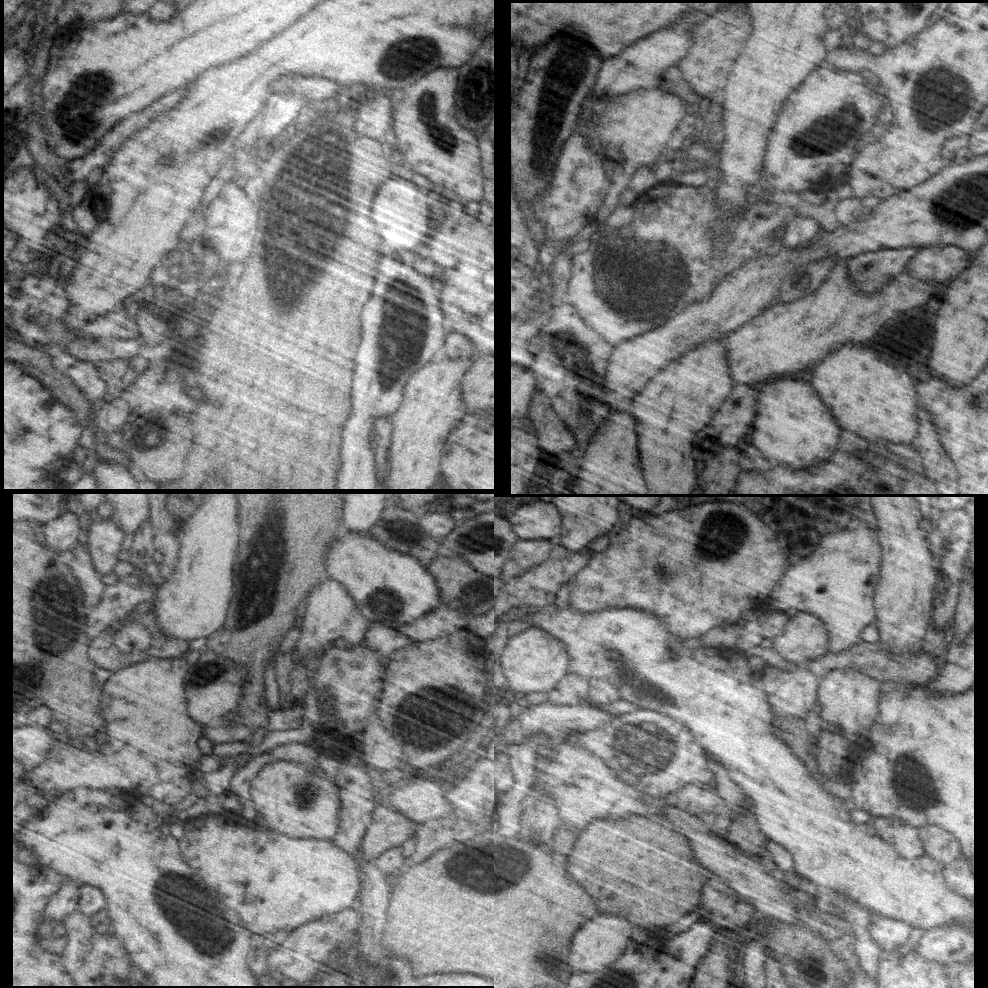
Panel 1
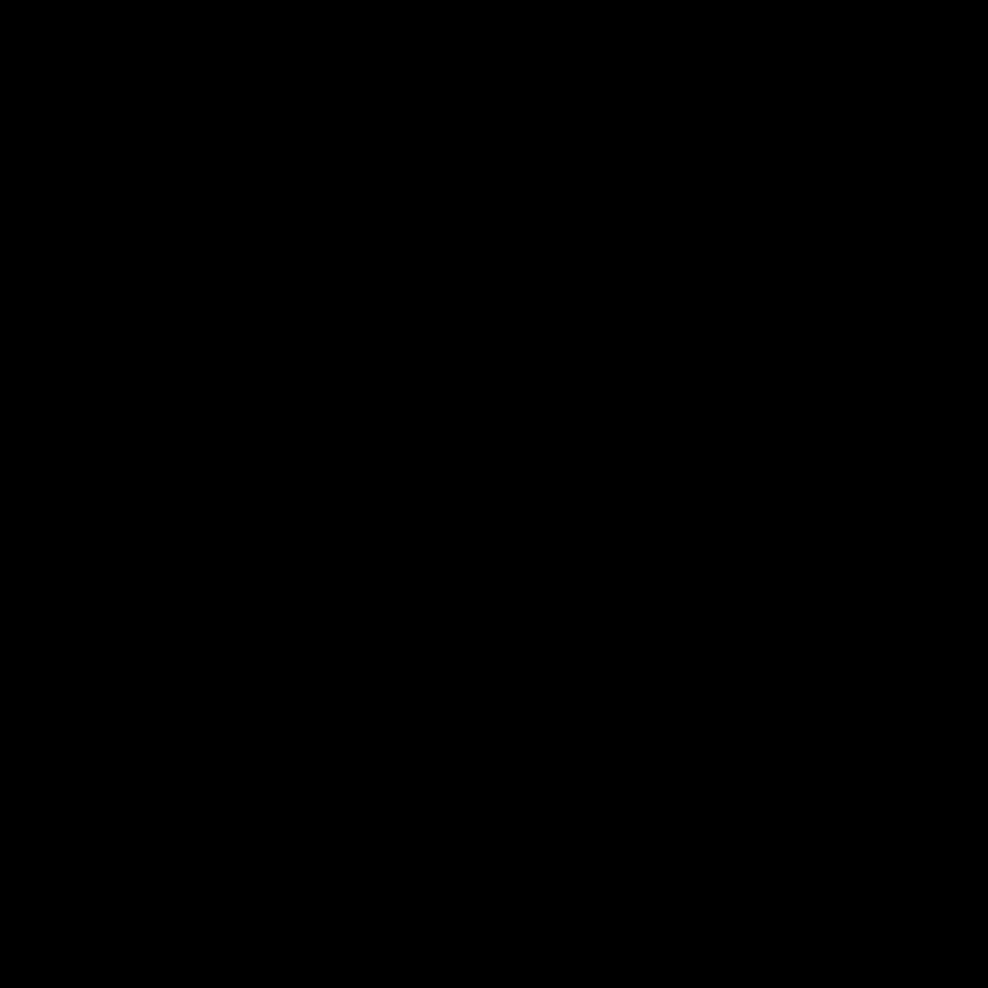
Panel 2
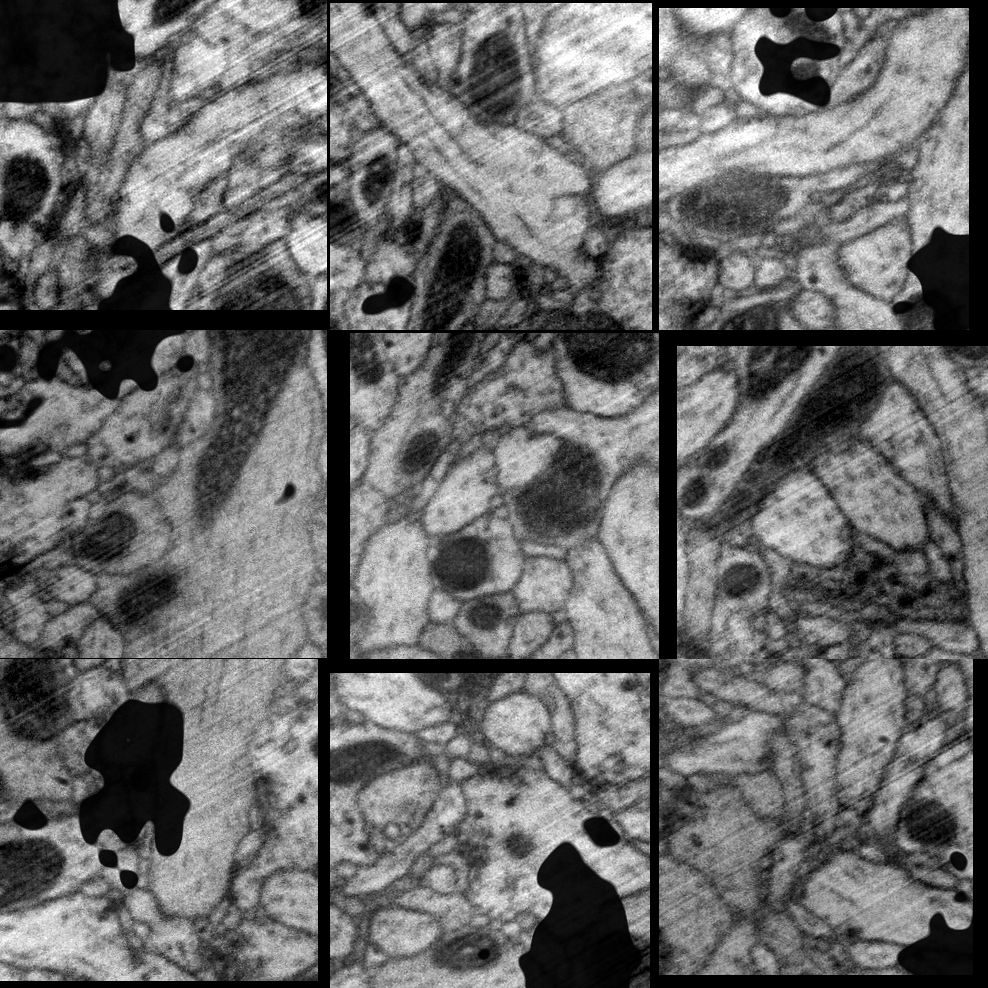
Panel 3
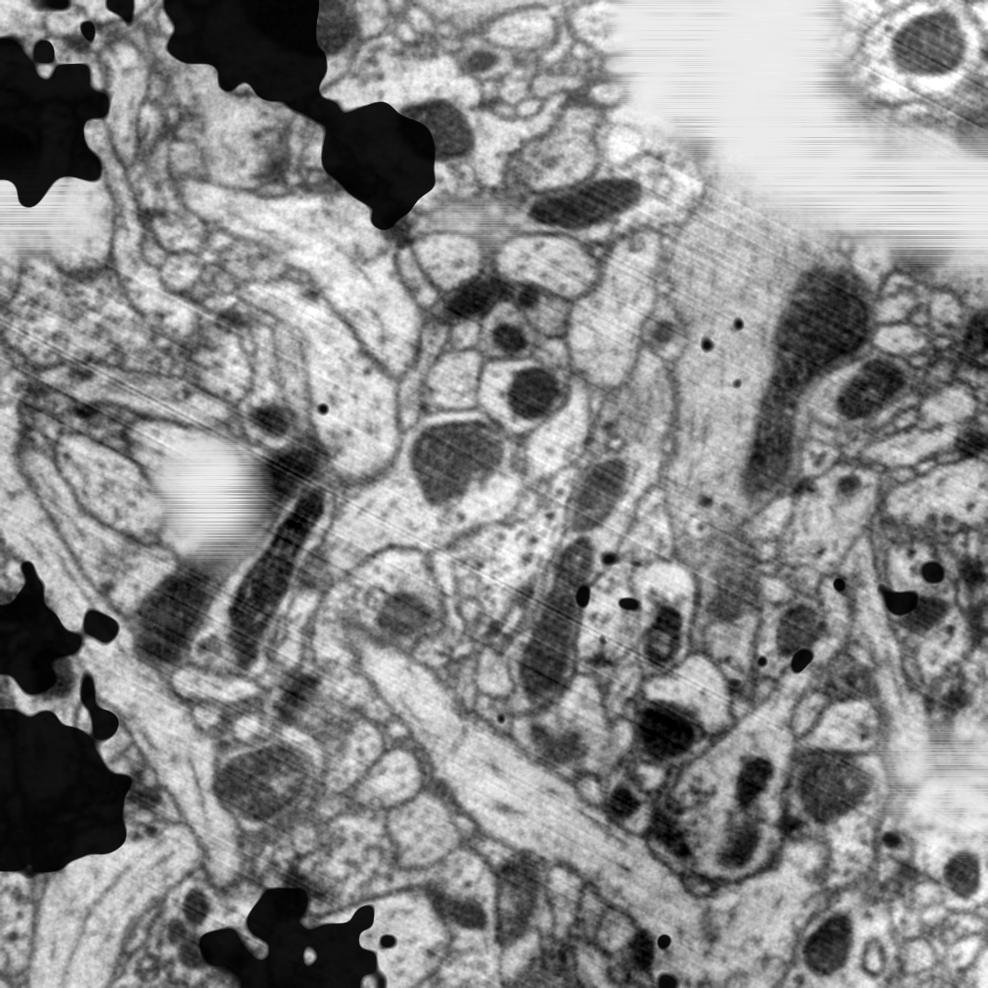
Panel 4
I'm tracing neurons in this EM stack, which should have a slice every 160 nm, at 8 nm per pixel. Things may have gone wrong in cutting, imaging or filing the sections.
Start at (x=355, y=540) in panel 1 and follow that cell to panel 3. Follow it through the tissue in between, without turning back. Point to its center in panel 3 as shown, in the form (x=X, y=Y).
(x=387, y=692)

